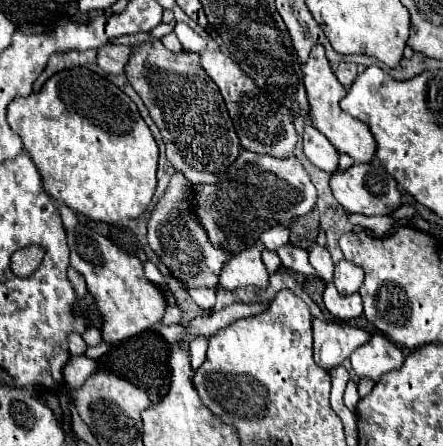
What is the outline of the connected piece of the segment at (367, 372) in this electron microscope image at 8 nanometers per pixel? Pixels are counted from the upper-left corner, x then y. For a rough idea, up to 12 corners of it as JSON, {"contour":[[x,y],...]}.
{"contour":[[374,334],[350,356],[358,378],[378,382],[402,366],[392,340]]}

